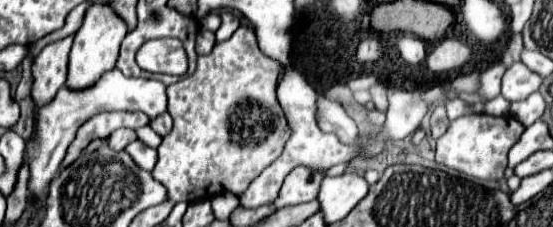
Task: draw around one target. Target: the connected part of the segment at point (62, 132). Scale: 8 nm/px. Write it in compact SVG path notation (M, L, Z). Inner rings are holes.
M118 68L104 72L100 80L92 88L84 88L80 92L72 92L72 88L64 86L56 94L52 102L48 102L44 108L40 108L38 114L38 126L36 136L26 142L28 156L30 156L30 196L36 196L38 200L46 198L48 180L56 176L56 172L62 166L62 160L68 152L68 144L72 142L72 136L76 136L76 130L84 120L100 114L100 112L112 112L112 110L140 110L150 120L160 116L160 112L168 112L168 96L166 86L156 80L144 80L144 78L128 78Z

